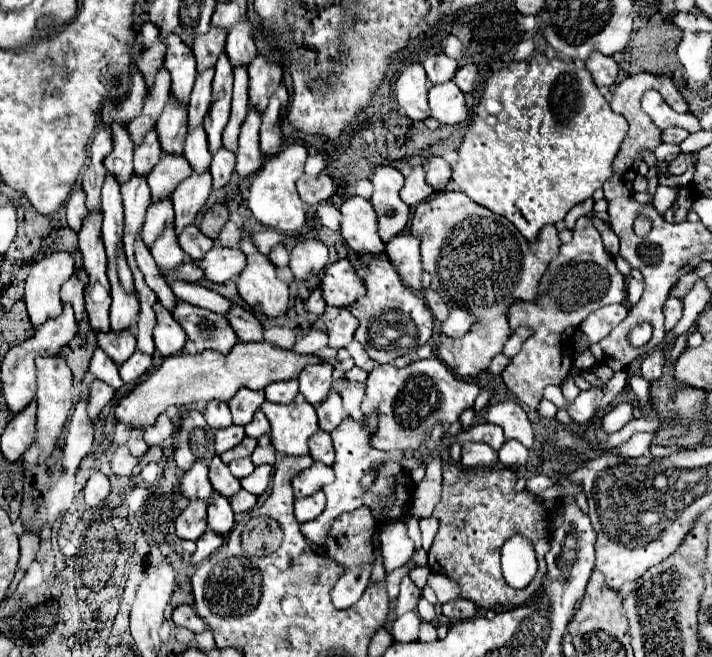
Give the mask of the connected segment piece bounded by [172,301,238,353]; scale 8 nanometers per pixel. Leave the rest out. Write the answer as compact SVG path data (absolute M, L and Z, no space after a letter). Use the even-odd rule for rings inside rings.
M176 301L172 307L172 317L184 327L188 339L196 343L196 349L200 353L206 349L228 353L234 343L238 343L238 337L224 315L188 305L186 301Z

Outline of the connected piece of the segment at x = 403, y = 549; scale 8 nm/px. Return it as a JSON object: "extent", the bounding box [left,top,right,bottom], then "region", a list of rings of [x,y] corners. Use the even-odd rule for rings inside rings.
{"extent":[380,519,414,573],"region":[[[390,519],[380,527],[380,555],[386,573],[408,563],[414,555],[414,541],[408,537],[406,525],[398,519]]]}

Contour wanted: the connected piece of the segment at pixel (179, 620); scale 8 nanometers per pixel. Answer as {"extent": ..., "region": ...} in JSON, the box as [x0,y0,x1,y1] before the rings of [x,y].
{"extent":[172,605,206,633],"region":[[[178,605],[172,613],[172,621],[180,627],[186,627],[186,629],[194,631],[194,633],[202,633],[206,629],[204,621],[194,613],[194,609],[190,605]]]}

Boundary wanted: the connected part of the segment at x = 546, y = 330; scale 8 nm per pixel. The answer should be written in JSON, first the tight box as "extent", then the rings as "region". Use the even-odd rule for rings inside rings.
{"extent":[502,217,626,409],"region":[[[578,217],[576,227],[574,227],[574,239],[568,245],[560,247],[560,253],[554,261],[550,261],[548,271],[544,273],[542,281],[540,281],[540,291],[538,291],[538,301],[536,303],[514,303],[508,311],[510,317],[510,327],[520,327],[526,325],[530,327],[534,333],[532,337],[524,343],[522,351],[512,359],[512,363],[506,367],[506,371],[502,373],[502,381],[504,385],[518,397],[520,403],[528,405],[528,409],[536,409],[538,403],[544,399],[544,387],[546,385],[562,385],[562,381],[568,377],[572,363],[574,363],[574,347],[572,347],[572,339],[574,333],[578,331],[580,323],[596,309],[604,307],[604,305],[612,305],[612,303],[624,303],[626,299],[626,281],[624,277],[618,273],[612,255],[604,249],[602,245],[602,237],[598,233],[598,229],[594,227],[590,217]]]}

